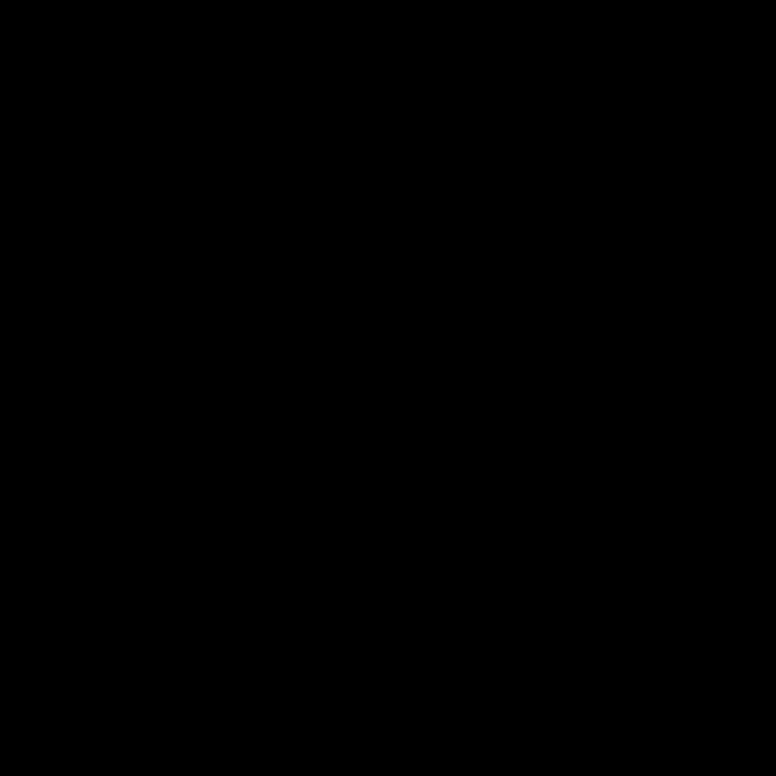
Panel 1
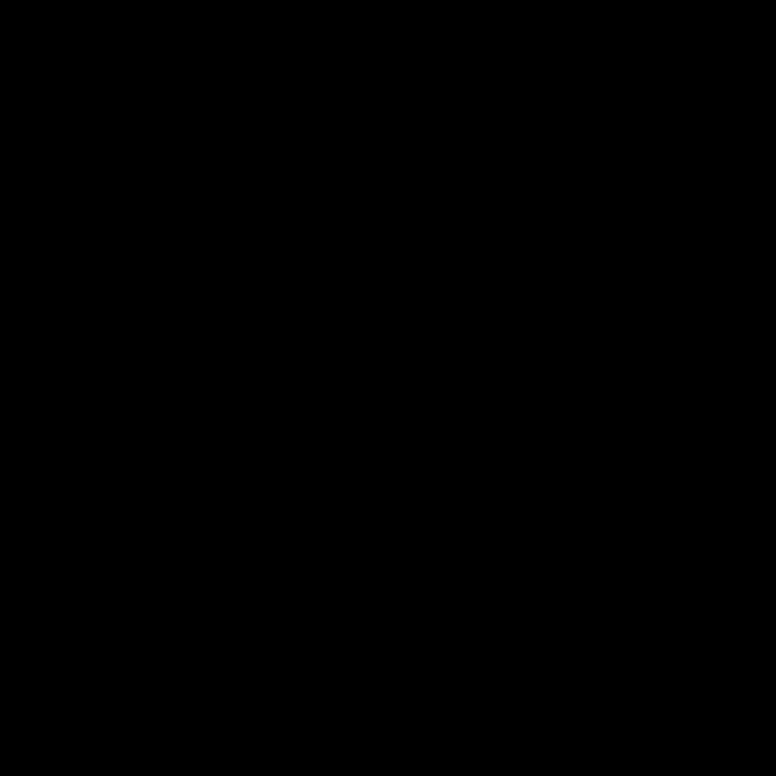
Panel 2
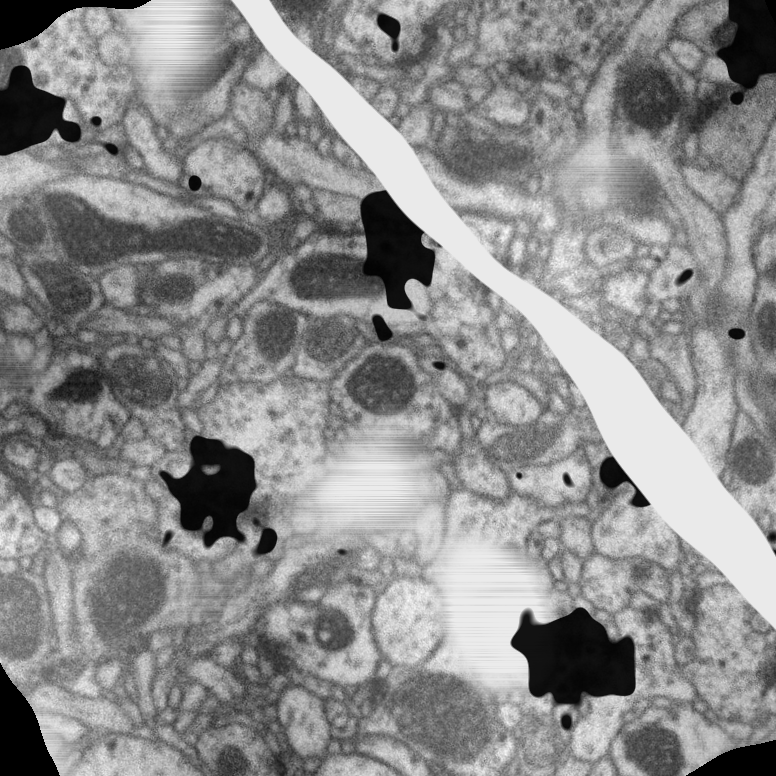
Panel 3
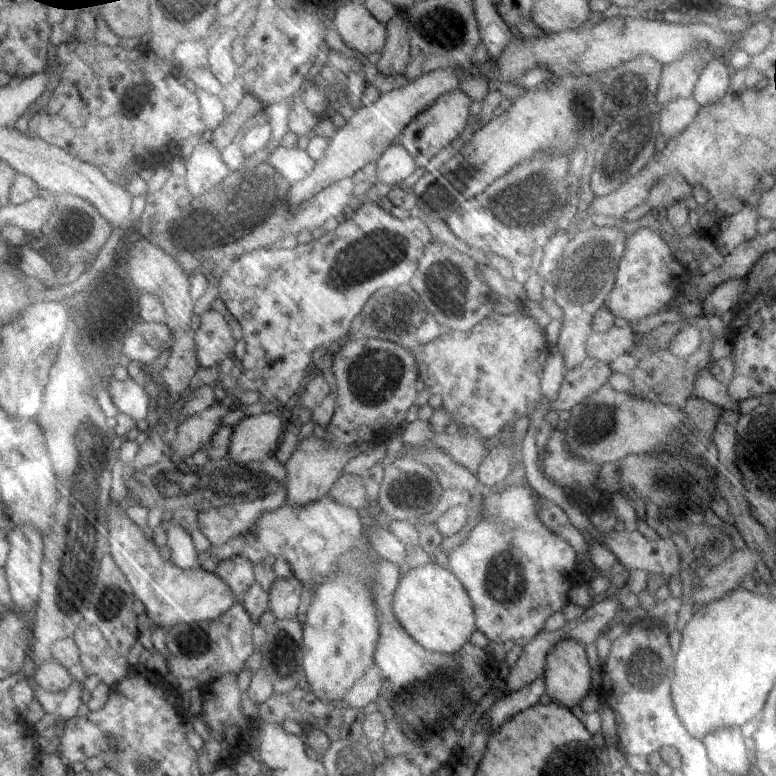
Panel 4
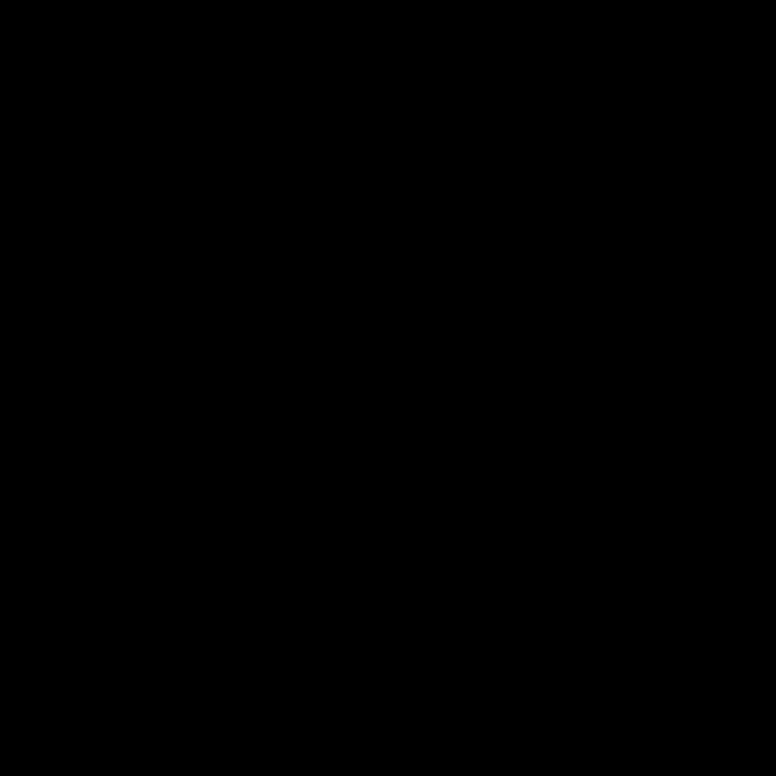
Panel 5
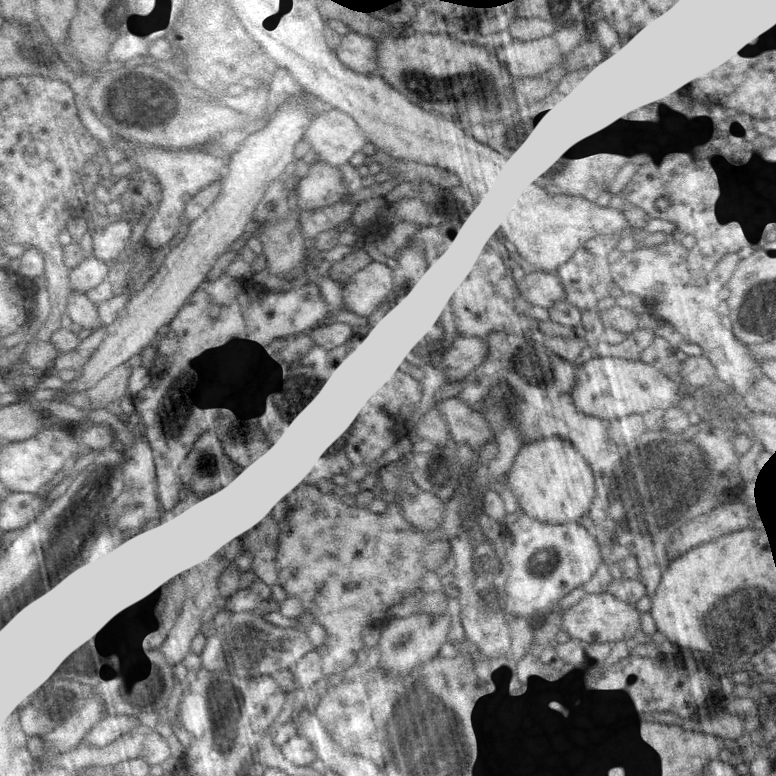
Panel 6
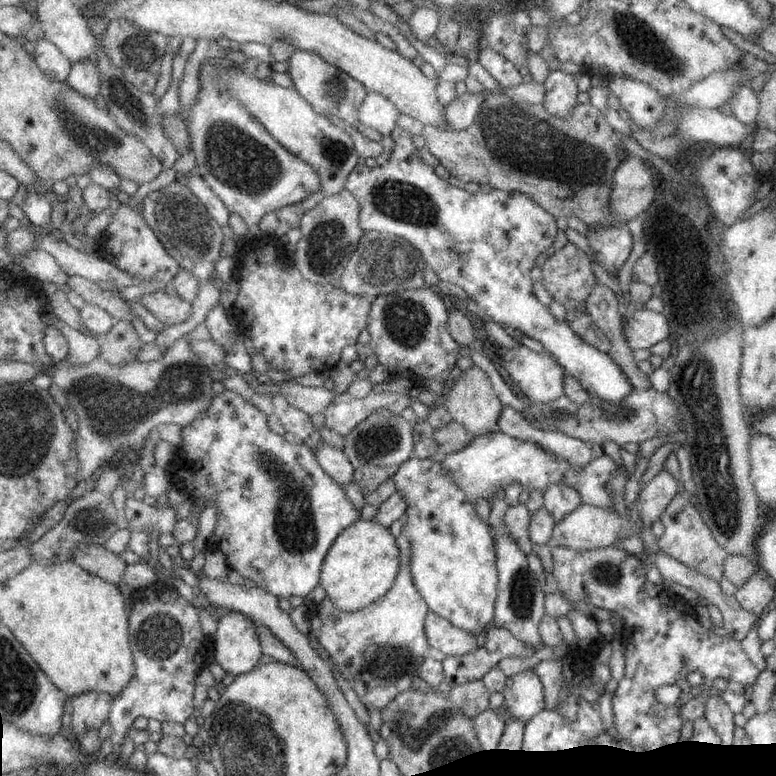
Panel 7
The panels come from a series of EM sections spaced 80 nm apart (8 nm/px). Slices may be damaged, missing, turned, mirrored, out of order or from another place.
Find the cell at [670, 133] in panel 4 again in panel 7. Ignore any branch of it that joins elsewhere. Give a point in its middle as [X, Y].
[84, 76]

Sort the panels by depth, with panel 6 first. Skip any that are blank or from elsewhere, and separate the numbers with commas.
6, 3, 4, 7

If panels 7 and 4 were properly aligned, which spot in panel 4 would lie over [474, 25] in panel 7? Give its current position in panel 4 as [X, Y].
[285, 84]

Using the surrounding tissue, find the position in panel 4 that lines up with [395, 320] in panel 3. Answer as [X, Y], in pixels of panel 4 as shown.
[338, 321]

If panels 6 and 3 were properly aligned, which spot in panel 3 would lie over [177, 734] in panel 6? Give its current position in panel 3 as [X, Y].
[40, 352]

